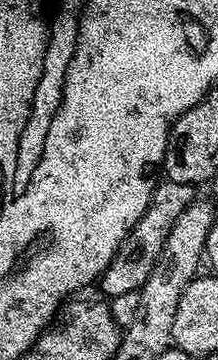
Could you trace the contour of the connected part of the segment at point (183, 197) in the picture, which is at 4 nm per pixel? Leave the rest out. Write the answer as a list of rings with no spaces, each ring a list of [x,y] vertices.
[[[161,180],[154,185],[143,216],[139,216],[139,220],[129,229],[129,235],[119,244],[116,256],[101,273],[99,287],[107,297],[121,298],[124,294],[132,295],[140,291],[147,276],[151,276],[151,268],[155,268],[155,260],[159,260],[159,252],[163,252],[163,244],[167,244],[167,232],[175,228],[175,220],[179,220],[183,210],[193,203],[194,197],[194,187],[187,184]]]

